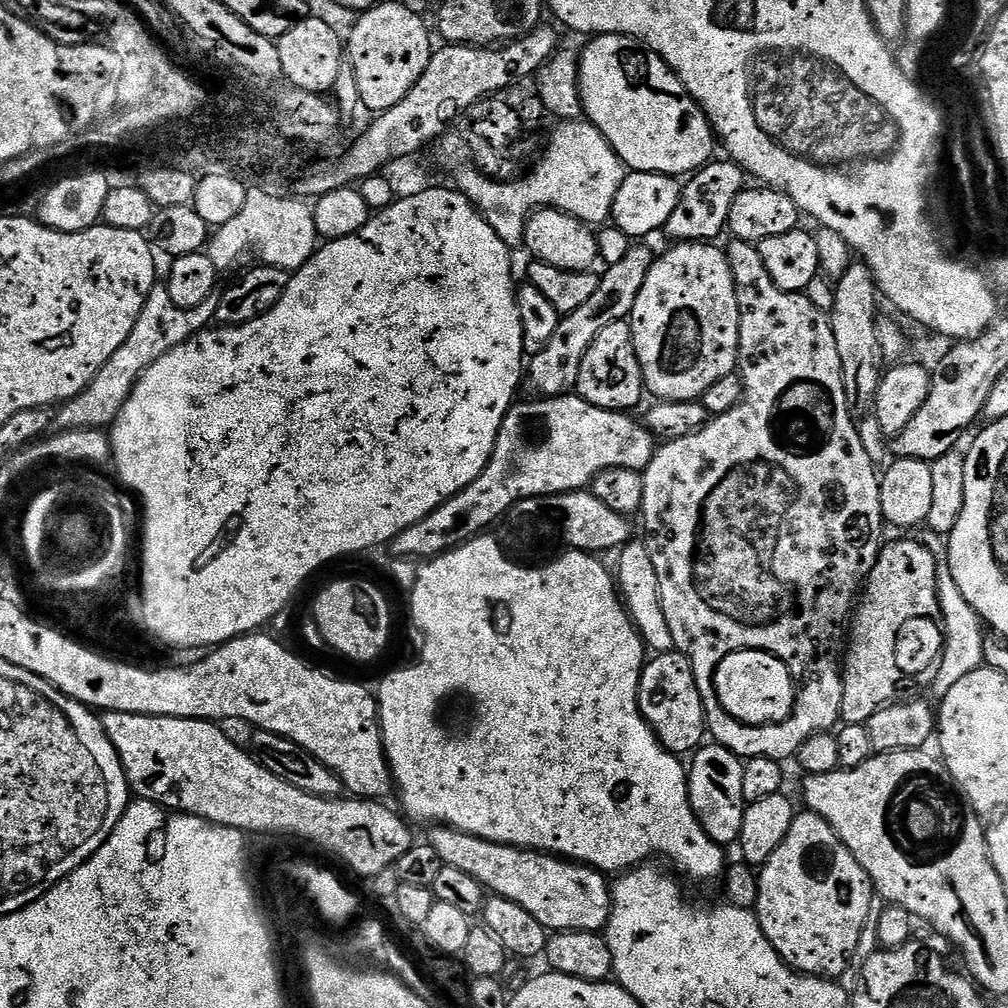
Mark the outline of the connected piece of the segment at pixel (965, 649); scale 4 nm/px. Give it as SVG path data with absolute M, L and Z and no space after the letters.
M924 528L919 531L918 538L922 544L927 546L935 558L935 580L938 586L939 608L941 614L941 627L944 630L943 654L933 671L932 692L935 699L941 700L950 692L951 687L980 668L984 661L984 646L986 638L982 636L983 623L977 613L973 610L965 596L954 582L953 571L950 570L948 545L945 537L930 529Z

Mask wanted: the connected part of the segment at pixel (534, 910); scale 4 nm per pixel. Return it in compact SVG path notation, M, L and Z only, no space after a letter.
M436 826L431 829L430 842L434 850L438 850L438 858L446 868L462 870L462 874L470 874L491 895L505 896L510 902L522 906L526 914L538 918L542 927L553 932L599 932L608 927L608 919L612 913L612 889L610 880L603 872L597 872L586 864L577 864L559 856L549 856L547 852L533 852L527 848L512 848L509 844L499 844L478 838L469 832L457 828Z

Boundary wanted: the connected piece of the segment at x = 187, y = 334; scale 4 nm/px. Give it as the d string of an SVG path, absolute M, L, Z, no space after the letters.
M156 283L142 306L142 314L138 314L138 322L134 322L134 330L130 330L130 338L126 338L126 342L122 342L122 346L118 346L118 350L110 354L106 366L98 370L98 374L88 383L86 390L82 390L73 400L67 400L55 409L51 431L107 429L118 418L140 375L150 366L154 366L154 362L158 362L162 354L174 350L174 346L182 346L192 336L197 336L209 327L217 310L216 294L206 298L206 302L202 302L197 308L179 308L174 306L174 302L170 302L167 283Z

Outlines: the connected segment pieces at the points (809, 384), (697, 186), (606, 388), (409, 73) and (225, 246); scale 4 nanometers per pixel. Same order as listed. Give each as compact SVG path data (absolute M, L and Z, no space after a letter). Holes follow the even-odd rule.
M735 238L729 241L729 244L726 244L726 255L738 298L738 318L740 319L738 375L743 395L731 410L721 416L711 417L708 423L703 424L697 432L691 432L682 438L664 440L657 447L650 466L646 466L643 470L644 533L642 536L650 550L650 562L654 562L654 570L658 570L662 614L666 614L670 634L674 634L675 651L683 654L692 664L696 685L704 703L706 728L711 739L722 747L729 748L733 754L741 758L761 756L788 762L791 756L793 759L799 753L800 747L810 737L831 733L841 723L840 711L844 689L842 653L846 648L846 625L849 623L850 613L857 603L862 585L867 581L870 570L874 570L874 562L878 558L882 541L885 539L883 536L886 521L882 514L880 476L877 465L872 464L869 455L863 450L857 421L846 402L842 358L838 358L838 342L834 342L831 319L825 313L824 316L820 313L819 306L808 297L808 294L778 290L770 274L766 274L766 266L762 262L757 245L747 244ZM752 652L769 652L772 655L769 657L784 664L788 671L787 683L792 688L792 702L790 702L790 710L786 712L786 716L778 720L766 720L766 722L744 720L726 708L726 704L720 698L720 692L712 692L712 690L718 690L714 670L725 667L726 661L737 654L753 654Z
M727 158L713 159L683 181L678 206L674 206L670 218L664 223L663 235L668 235L669 241L690 244L719 241L719 236L725 235L728 226L730 206L734 206L734 198L738 198L745 187L744 169Z
M628 320L610 322L610 326L604 327L598 338L590 342L590 350L586 350L586 358L582 358L582 370L578 370L574 392L586 402L611 412L636 410L632 408L639 406L640 399L646 396L646 389L632 341L632 326Z
M385 2L357 20L360 21L353 26L352 33L346 36L346 60L354 70L354 78L358 78L361 105L372 114L379 114L398 106L410 94L430 62L434 45L423 18L404 4Z
M249 187L242 210L230 222L217 227L211 233L206 251L210 262L214 262L217 273L224 274L251 256L257 256L260 264L295 270L316 253L318 237L313 209L309 205L307 208L303 199L293 198L291 195L276 195L280 194L272 190Z

